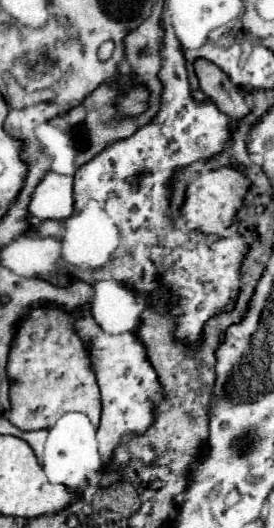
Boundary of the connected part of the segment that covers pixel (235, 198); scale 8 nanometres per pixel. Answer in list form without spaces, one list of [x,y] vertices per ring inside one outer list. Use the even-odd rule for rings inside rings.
[[[234,169],[202,171],[196,173],[186,191],[186,203],[182,207],[186,221],[206,235],[220,235],[234,219],[248,189],[248,179]]]

